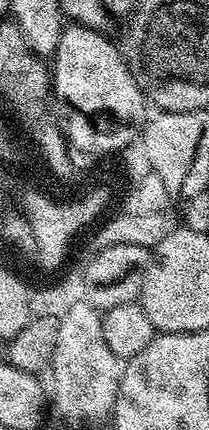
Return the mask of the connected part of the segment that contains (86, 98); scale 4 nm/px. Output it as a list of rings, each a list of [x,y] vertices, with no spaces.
[[[67,24],[52,58],[58,62],[58,88],[82,109],[110,109],[122,117],[135,117],[139,110],[148,109],[146,95],[132,75],[125,52],[119,46],[117,49],[110,39],[95,29]]]

